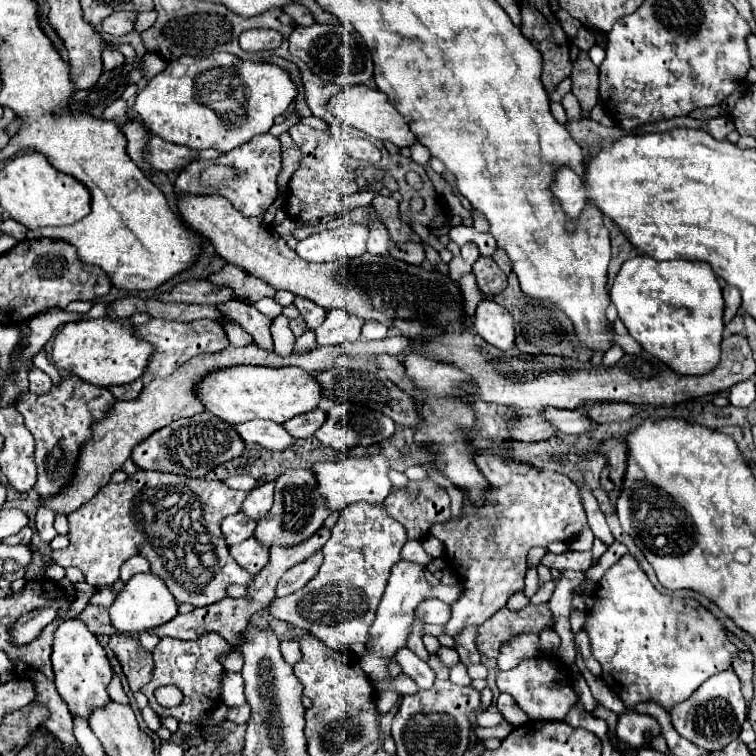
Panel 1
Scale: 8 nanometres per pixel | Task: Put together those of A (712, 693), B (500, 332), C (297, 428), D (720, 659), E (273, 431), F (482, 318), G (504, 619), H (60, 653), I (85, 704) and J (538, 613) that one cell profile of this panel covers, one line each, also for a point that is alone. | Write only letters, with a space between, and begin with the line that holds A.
A
B F
C
D
E
G J
H I

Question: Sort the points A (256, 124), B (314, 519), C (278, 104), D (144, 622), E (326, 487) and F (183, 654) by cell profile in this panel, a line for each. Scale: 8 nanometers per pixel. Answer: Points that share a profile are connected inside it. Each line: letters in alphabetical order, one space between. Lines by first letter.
A C
B
D
E
F

